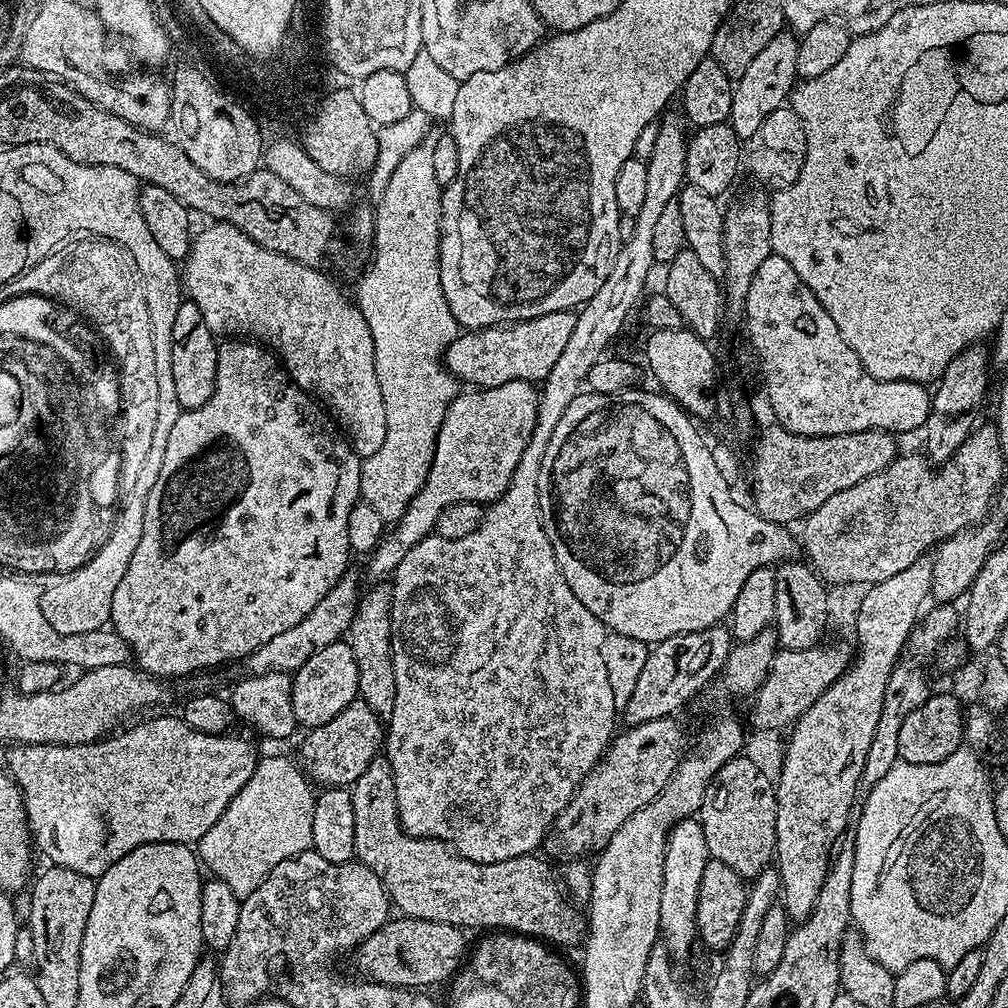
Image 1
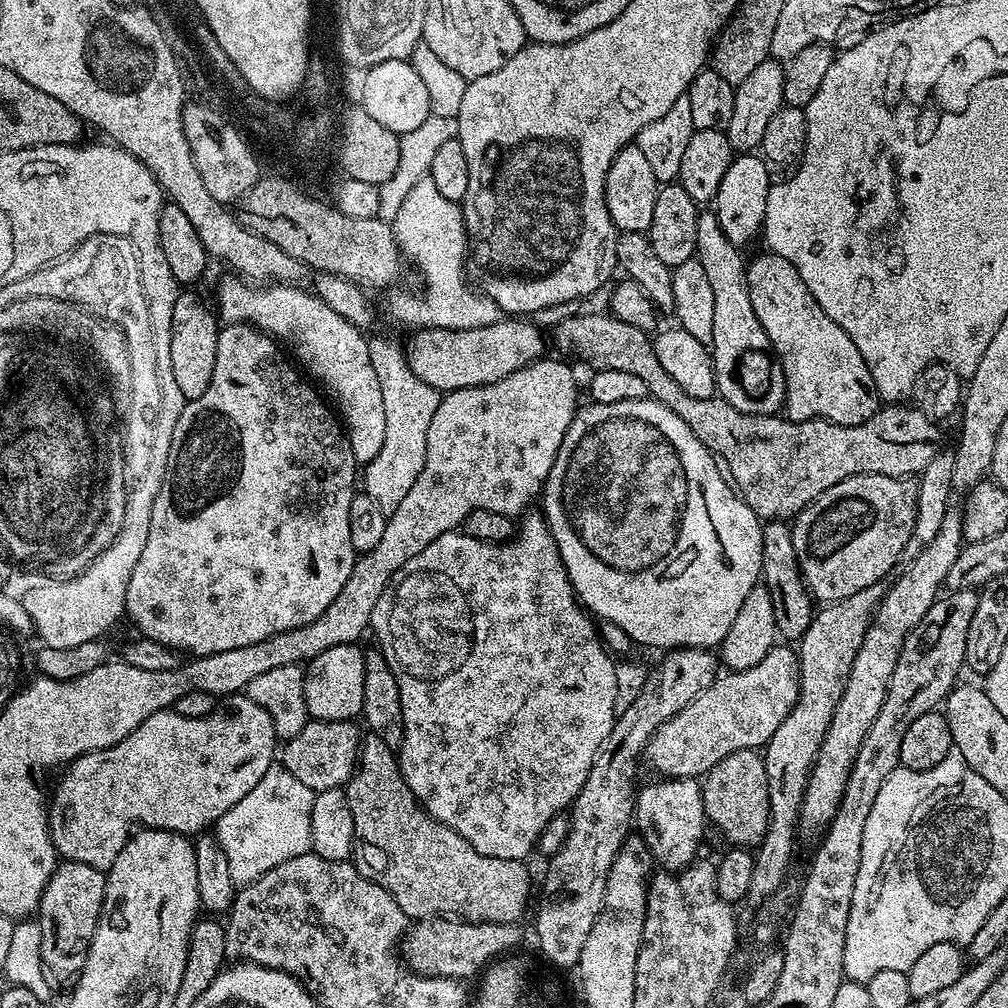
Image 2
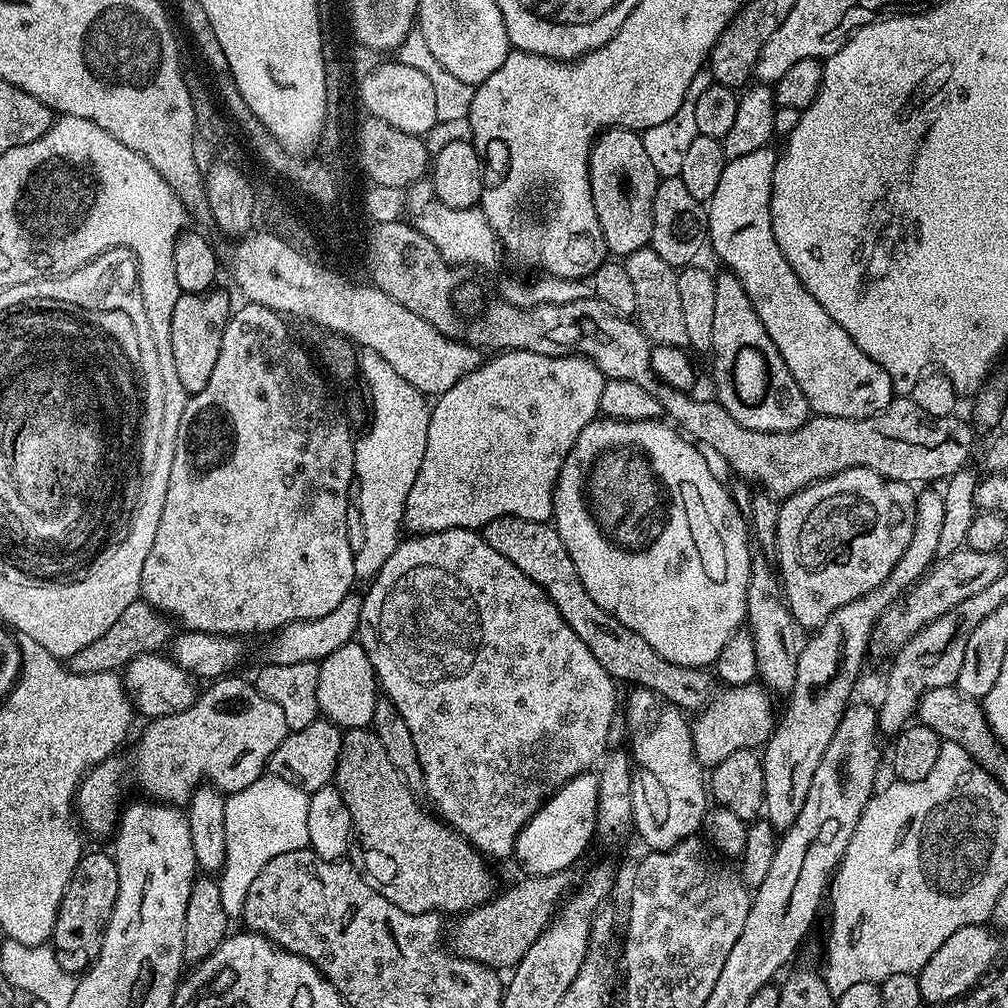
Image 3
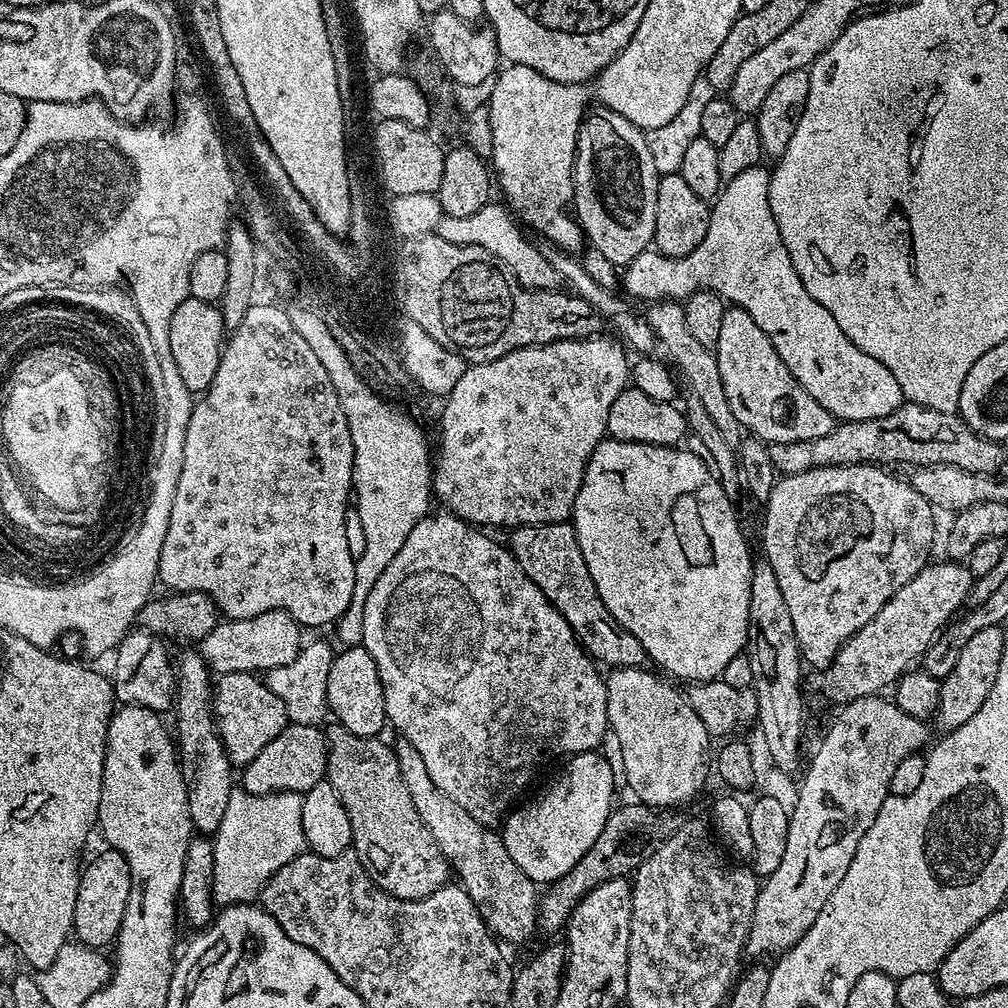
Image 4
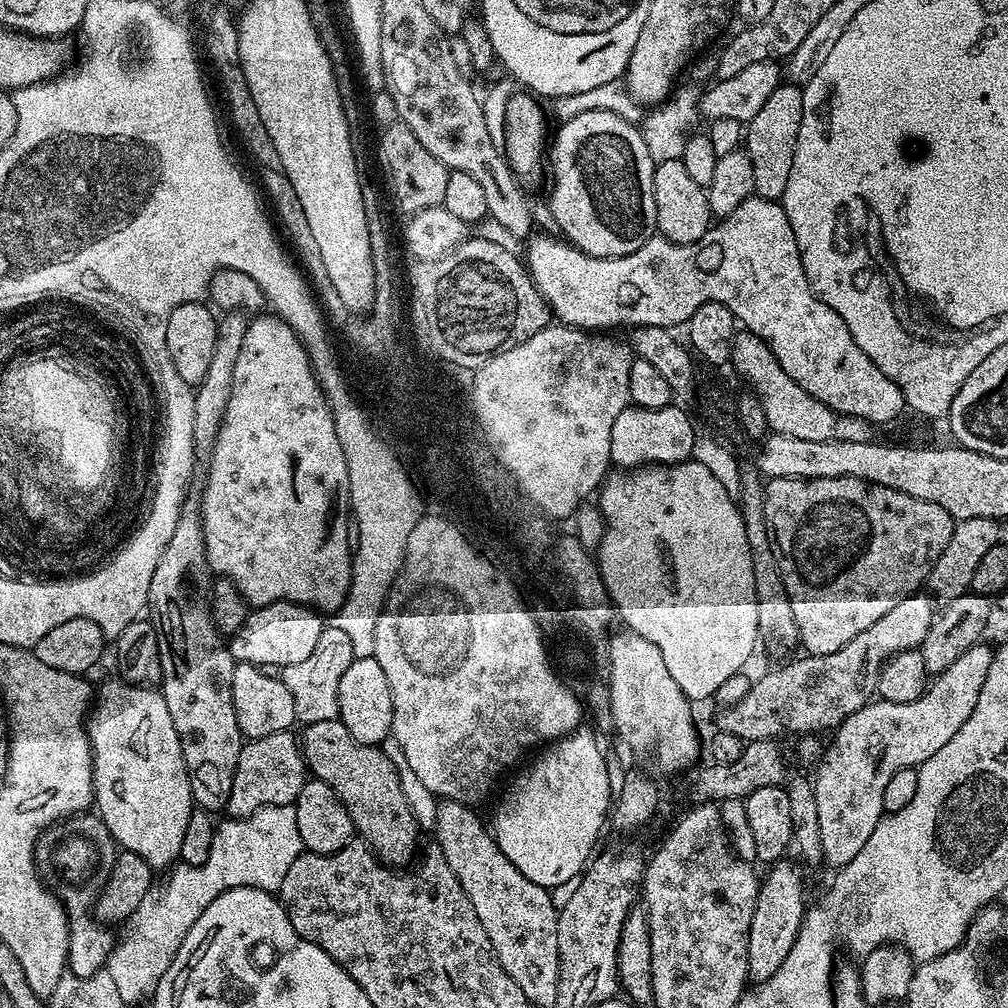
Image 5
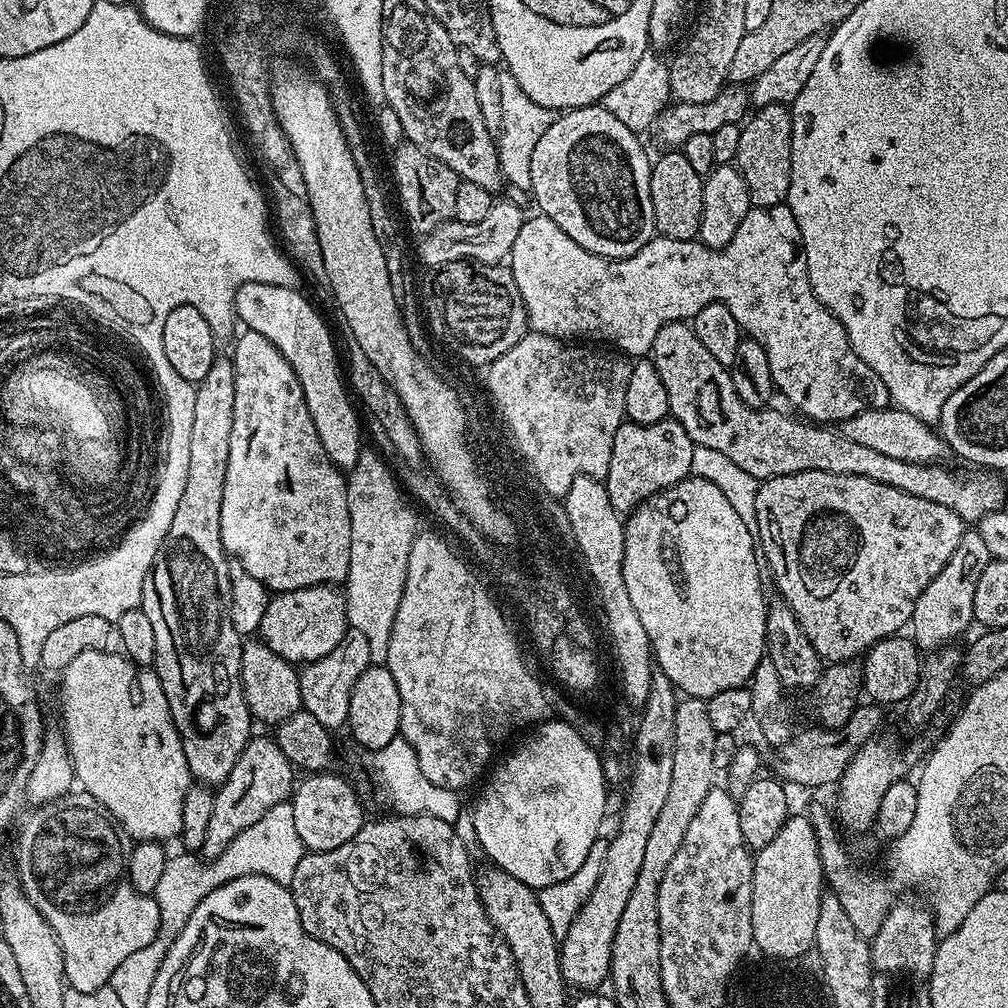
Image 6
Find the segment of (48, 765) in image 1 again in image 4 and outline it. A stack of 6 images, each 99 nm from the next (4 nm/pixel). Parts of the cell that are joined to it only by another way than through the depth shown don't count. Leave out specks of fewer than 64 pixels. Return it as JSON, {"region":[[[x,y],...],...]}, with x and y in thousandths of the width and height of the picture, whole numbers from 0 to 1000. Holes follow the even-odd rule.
{"region":[[[223,667],[213,676],[210,709],[214,712],[218,735],[232,760],[247,758],[288,717],[284,700],[280,700],[276,688],[272,688],[257,670],[249,667]]]}

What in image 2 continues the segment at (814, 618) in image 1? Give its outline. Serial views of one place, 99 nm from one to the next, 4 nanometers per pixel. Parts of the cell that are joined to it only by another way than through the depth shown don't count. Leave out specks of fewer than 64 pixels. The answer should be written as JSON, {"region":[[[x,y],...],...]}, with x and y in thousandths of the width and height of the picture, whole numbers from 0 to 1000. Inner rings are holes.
{"region":[[[775,516],[761,517],[757,522],[755,574],[763,585],[768,601],[771,628],[788,637],[798,630],[808,610],[808,593],[799,581],[798,573],[791,561],[785,523]]]}

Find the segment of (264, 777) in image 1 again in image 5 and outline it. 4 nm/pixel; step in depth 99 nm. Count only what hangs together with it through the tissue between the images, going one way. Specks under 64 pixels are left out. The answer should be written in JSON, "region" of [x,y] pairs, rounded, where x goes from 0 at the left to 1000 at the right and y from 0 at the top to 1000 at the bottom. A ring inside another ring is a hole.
{"region":[[[291,799],[264,800],[247,810],[219,813],[214,819],[212,835],[208,835],[204,855],[191,858],[176,856],[166,866],[168,869],[163,882],[147,888],[126,914],[127,926],[120,937],[118,934],[112,939],[105,957],[105,963],[116,978],[117,990],[121,990],[125,998],[131,998],[138,992],[146,993],[155,983],[161,966],[169,962],[169,954],[173,954],[173,946],[177,946],[185,927],[188,927],[188,919],[200,911],[204,899],[208,899],[216,887],[233,881],[277,886],[284,863],[292,859],[302,844]]]}

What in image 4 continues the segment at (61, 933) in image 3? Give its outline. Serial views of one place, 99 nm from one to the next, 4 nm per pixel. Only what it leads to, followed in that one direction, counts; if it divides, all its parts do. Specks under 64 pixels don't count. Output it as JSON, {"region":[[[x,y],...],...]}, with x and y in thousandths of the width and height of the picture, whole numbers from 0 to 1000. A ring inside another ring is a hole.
{"region":[[[104,840],[91,854],[82,858],[77,879],[77,895],[73,895],[71,924],[74,932],[87,940],[103,942],[114,934],[121,919],[121,907],[129,891],[129,859],[116,841]]]}

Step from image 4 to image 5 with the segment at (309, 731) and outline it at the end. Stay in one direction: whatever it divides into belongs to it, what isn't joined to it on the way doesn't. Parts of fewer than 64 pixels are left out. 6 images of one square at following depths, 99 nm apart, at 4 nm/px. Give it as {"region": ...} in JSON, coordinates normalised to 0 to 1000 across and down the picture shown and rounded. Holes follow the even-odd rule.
{"region":[[[293,725],[264,728],[264,732],[259,734],[246,734],[236,748],[236,760],[232,764],[232,780],[228,780],[225,809],[237,812],[252,808],[256,803],[264,800],[293,799],[296,788],[307,770],[306,759],[303,758],[302,750],[298,747],[298,736]]]}

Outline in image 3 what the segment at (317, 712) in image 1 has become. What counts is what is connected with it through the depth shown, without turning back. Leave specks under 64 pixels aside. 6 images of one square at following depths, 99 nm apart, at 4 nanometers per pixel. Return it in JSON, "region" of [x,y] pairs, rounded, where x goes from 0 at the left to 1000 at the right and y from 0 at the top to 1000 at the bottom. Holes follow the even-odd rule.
{"region":[[[356,637],[335,641],[331,649],[316,656],[315,700],[317,710],[328,714],[334,722],[363,722],[371,712],[371,700],[375,693],[373,666],[367,661],[367,653]]]}

